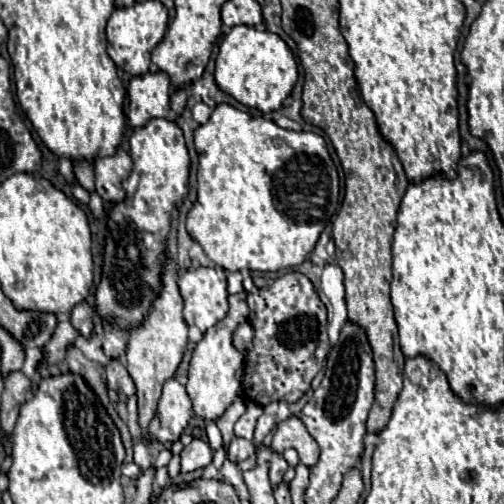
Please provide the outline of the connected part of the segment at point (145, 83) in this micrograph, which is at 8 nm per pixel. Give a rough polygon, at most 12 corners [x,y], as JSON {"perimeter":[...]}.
{"perimeter":[[162,71],[132,77],[130,125],[168,117],[170,77]]}

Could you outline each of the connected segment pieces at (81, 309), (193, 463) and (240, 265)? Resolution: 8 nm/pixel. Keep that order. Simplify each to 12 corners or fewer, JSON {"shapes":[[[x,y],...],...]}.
{"shapes":[[[88,303],[72,309],[70,321],[84,335],[94,331],[94,311]],[[192,439],[184,447],[182,471],[210,465],[214,451],[208,441]],[[220,103],[186,229],[226,271],[306,261],[326,141]]]}

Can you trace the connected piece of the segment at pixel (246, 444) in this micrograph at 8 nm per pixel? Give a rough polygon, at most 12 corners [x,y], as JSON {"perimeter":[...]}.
{"perimeter":[[236,437],[230,441],[228,459],[234,463],[254,455],[252,441]]}

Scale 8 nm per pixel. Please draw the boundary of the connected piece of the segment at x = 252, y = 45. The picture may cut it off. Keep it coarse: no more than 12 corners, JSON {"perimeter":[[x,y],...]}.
{"perimeter":[[236,25],[214,79],[242,105],[280,109],[298,79],[276,33]]}

